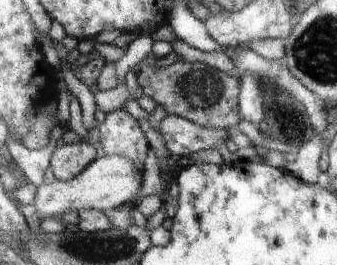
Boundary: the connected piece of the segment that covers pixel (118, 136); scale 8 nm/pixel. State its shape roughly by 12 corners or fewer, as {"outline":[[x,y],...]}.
{"outline":[[124,109],[106,113],[99,130],[105,156],[144,166],[148,142]]}

